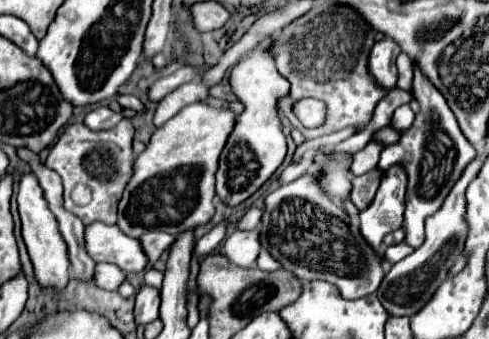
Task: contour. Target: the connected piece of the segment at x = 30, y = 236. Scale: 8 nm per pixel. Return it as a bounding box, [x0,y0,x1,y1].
[16,172,70,290]

